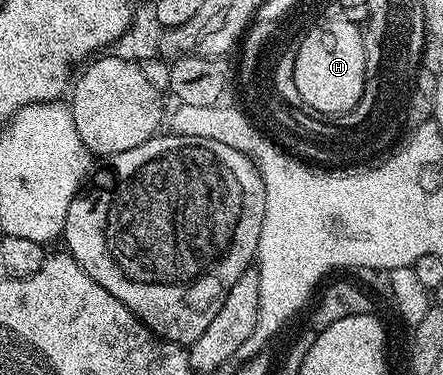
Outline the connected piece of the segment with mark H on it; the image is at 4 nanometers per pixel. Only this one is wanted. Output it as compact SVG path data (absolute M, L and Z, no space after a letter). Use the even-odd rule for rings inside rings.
M328 18L325 21L325 24L314 25L299 41L297 60L294 62L294 83L303 103L313 113L324 118L337 118L352 110L362 98L366 59L362 54L362 34L354 20Z

